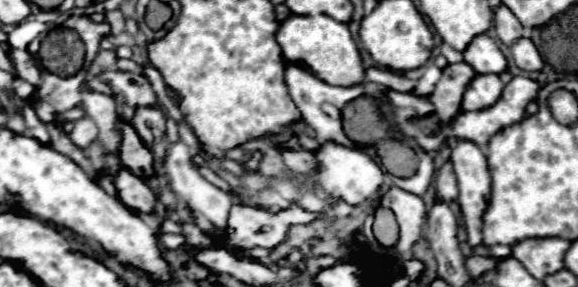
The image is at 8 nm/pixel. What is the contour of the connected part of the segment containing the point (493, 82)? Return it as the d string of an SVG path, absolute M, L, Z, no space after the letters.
M476 75L464 93L462 109L480 111L480 109L494 105L502 93L502 87L504 83L498 75Z

